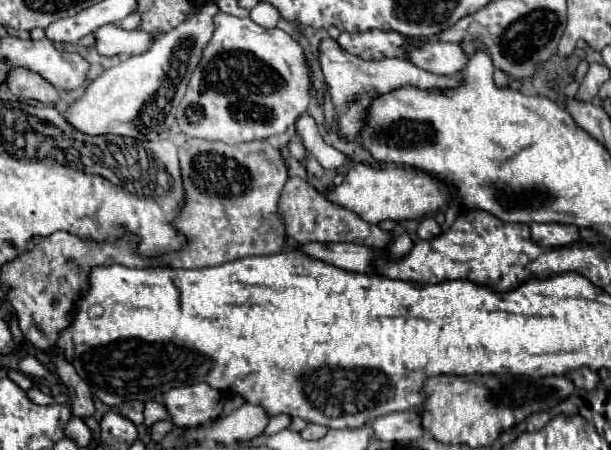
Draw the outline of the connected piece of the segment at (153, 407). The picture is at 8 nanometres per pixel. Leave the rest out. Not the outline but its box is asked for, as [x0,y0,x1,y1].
[145,401,169,427]

